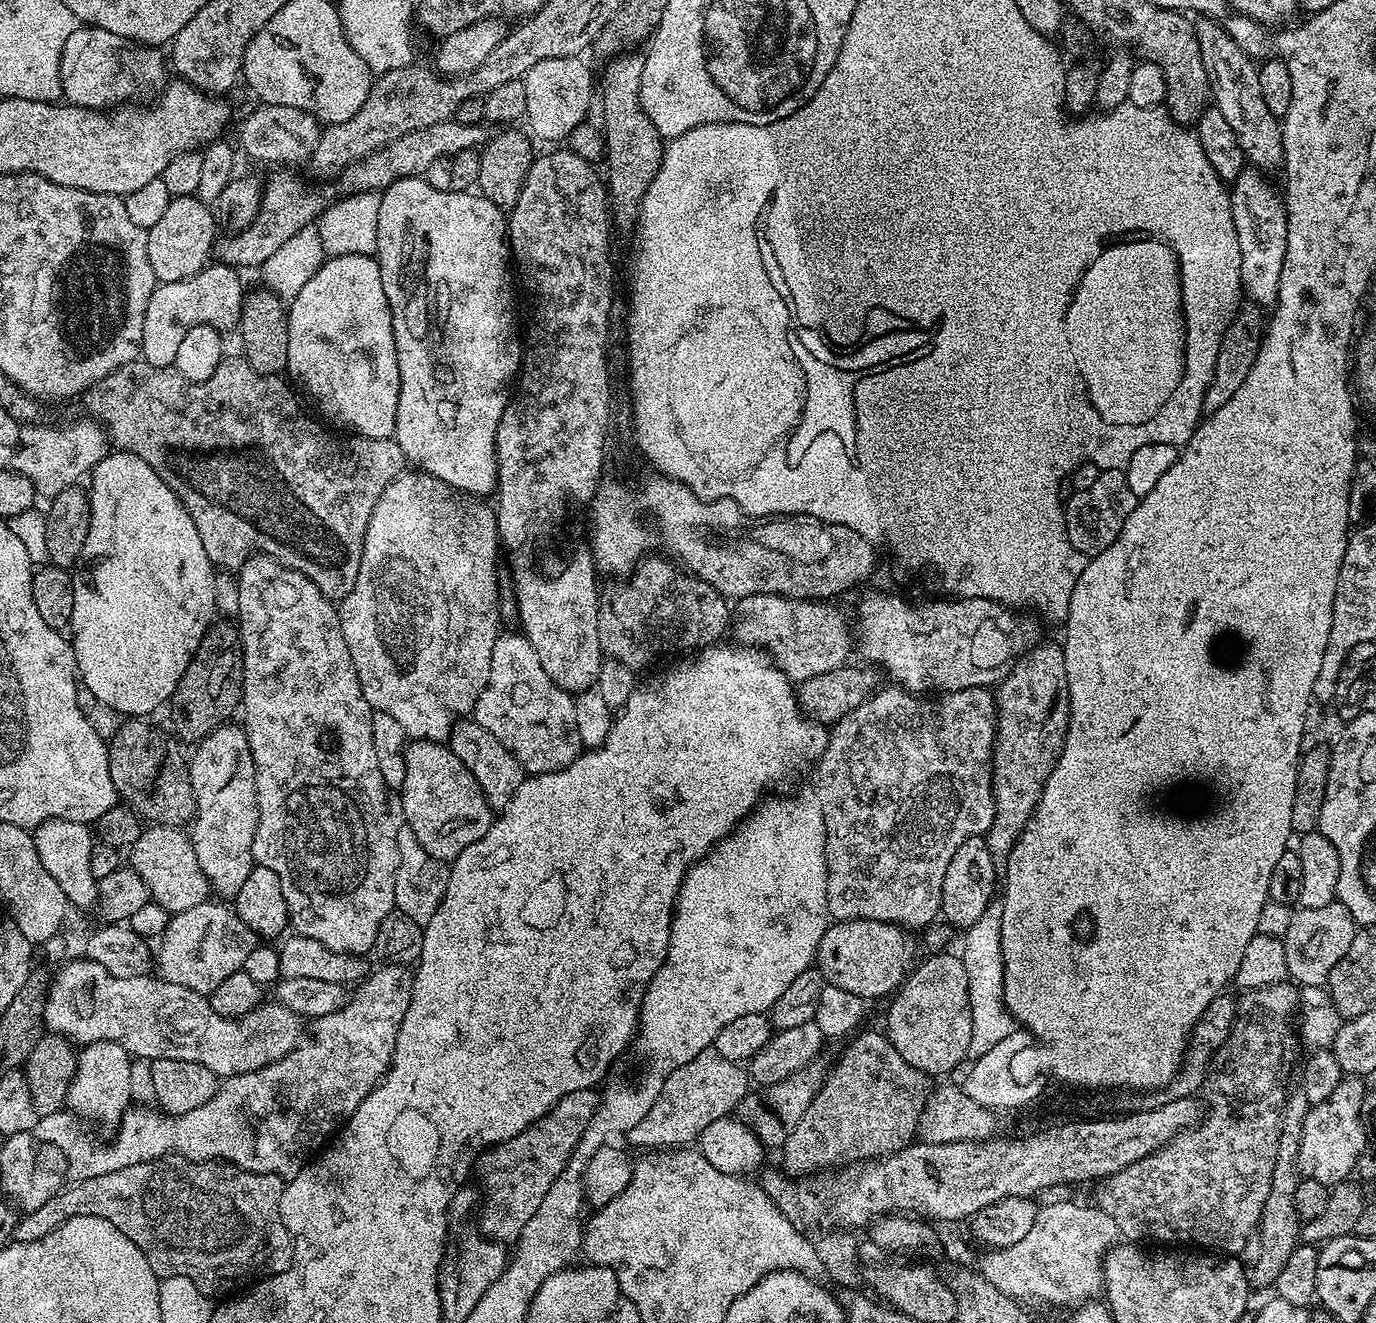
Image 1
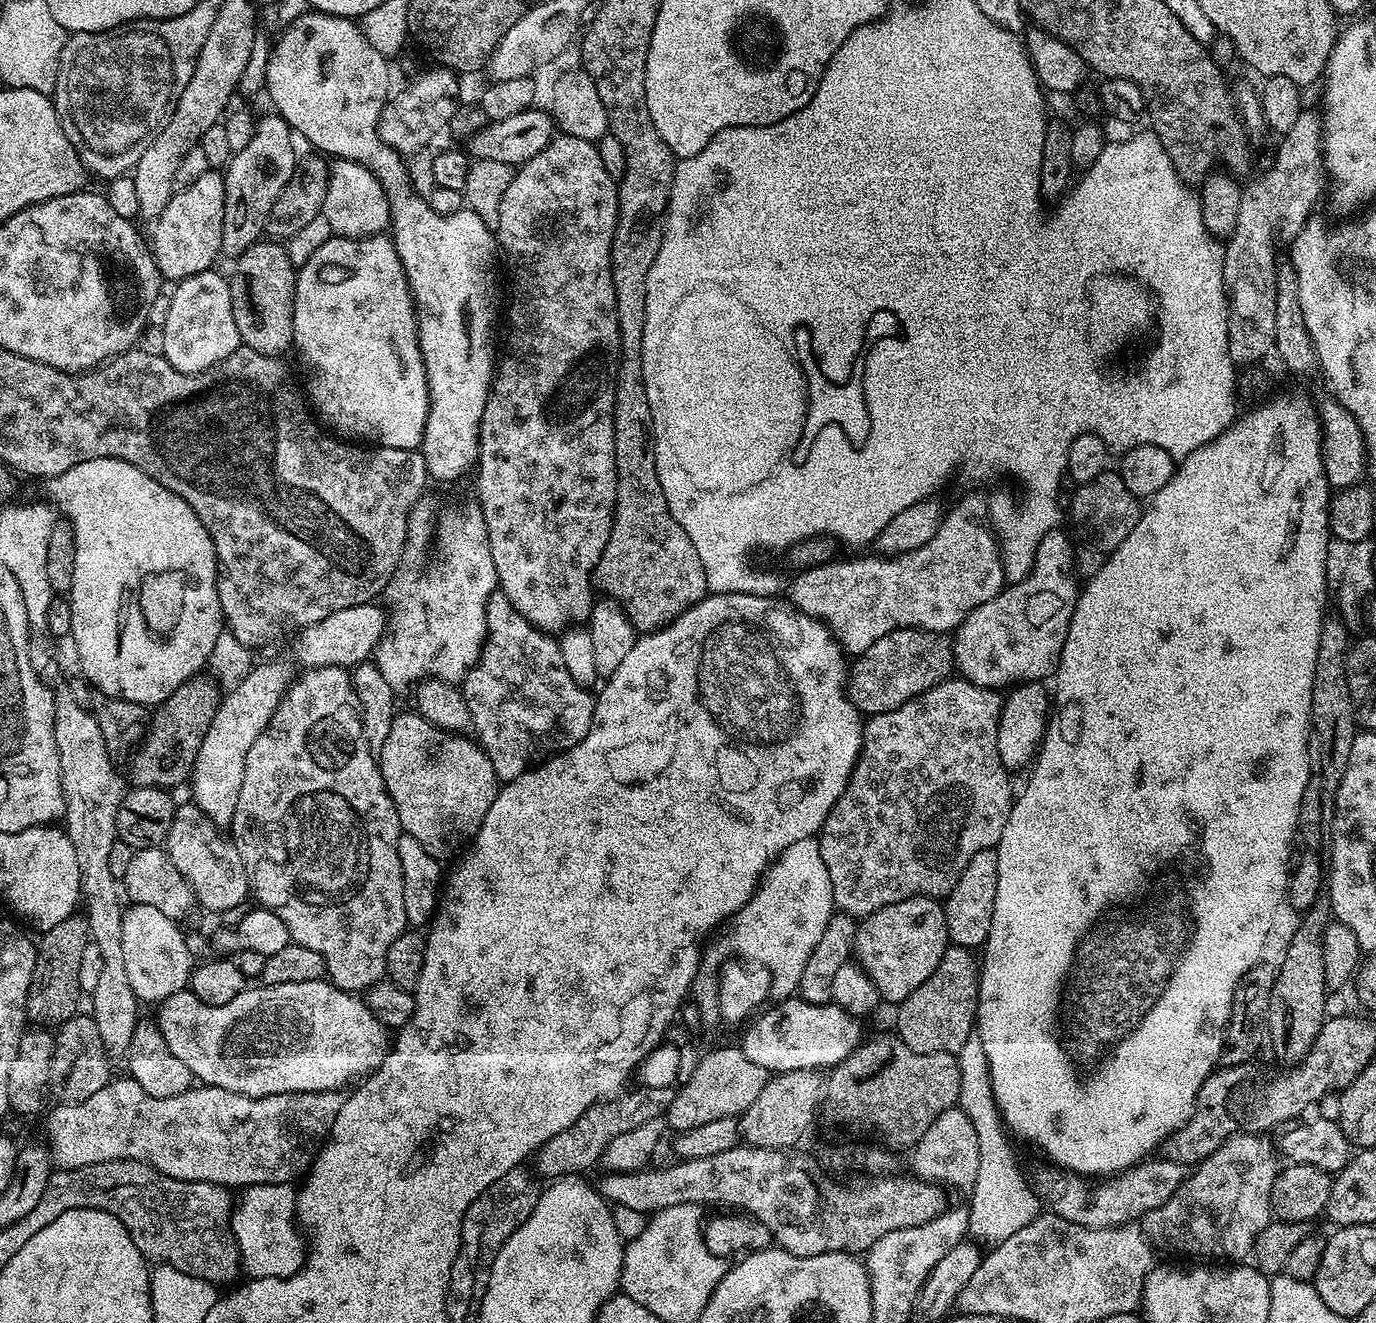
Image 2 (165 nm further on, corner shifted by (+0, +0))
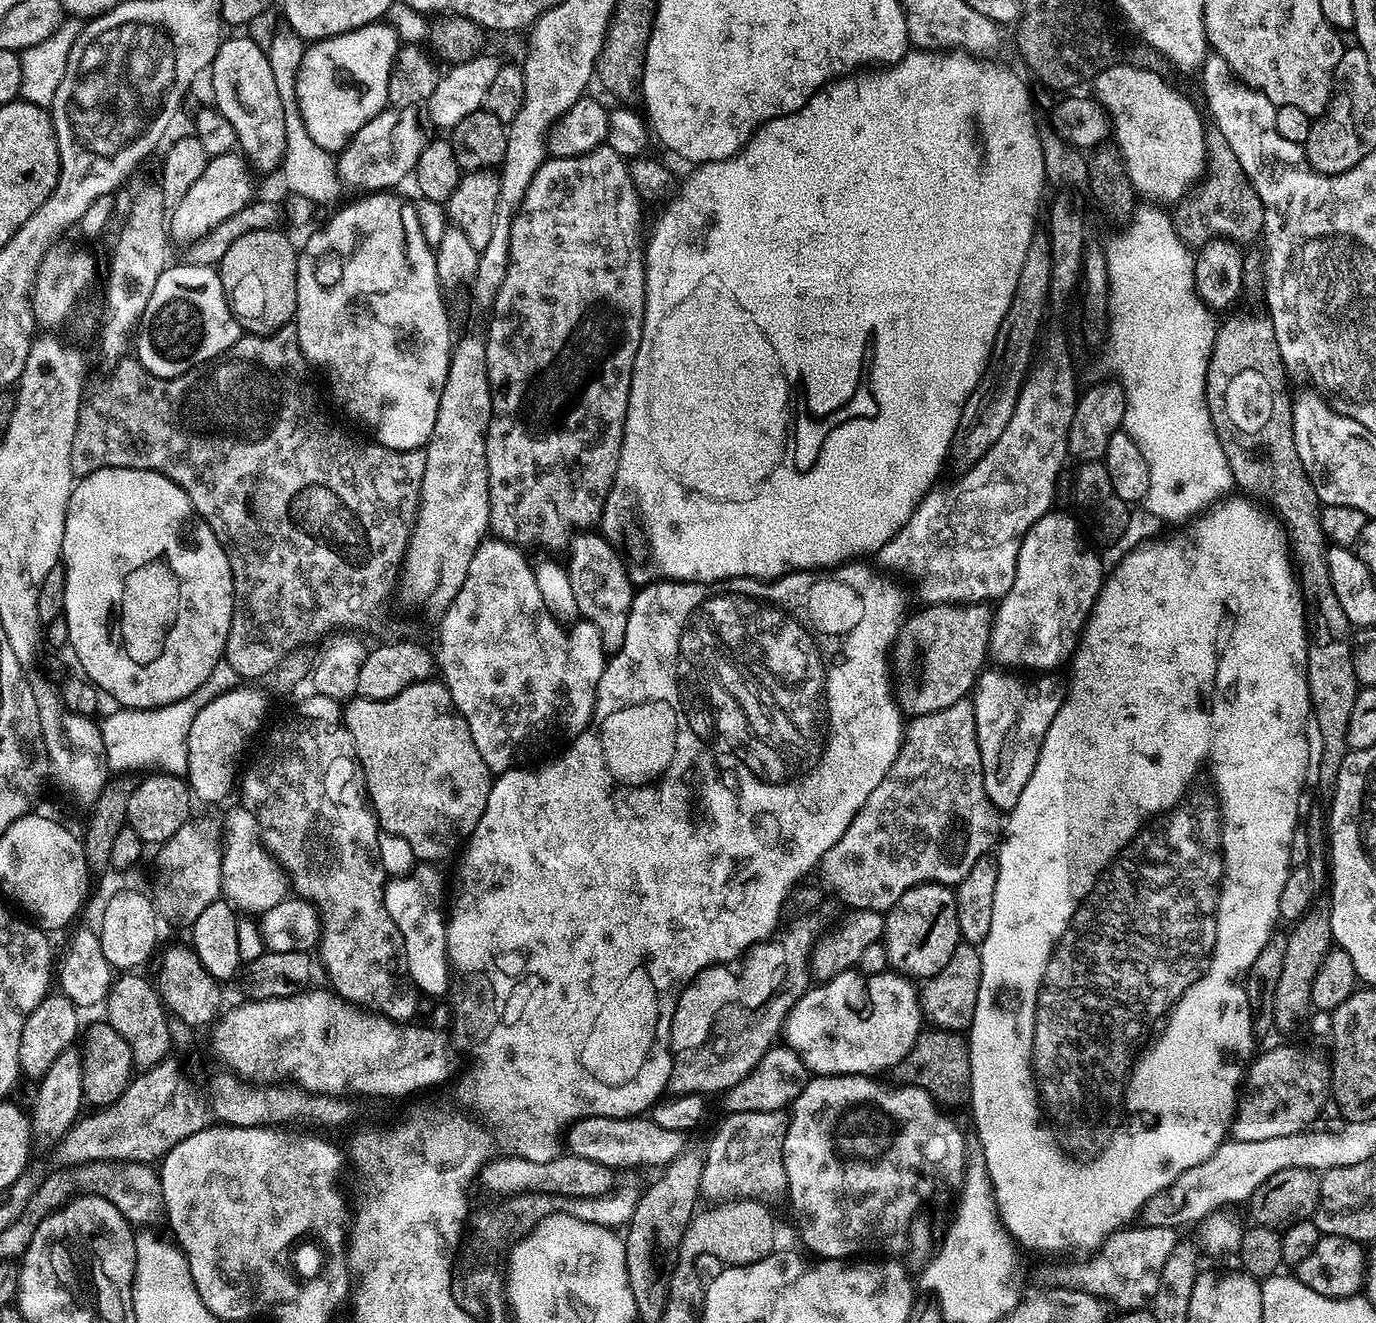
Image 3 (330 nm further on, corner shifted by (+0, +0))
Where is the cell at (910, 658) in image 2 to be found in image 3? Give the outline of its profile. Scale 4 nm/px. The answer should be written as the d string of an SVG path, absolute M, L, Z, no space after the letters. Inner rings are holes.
M987 603L983 604L929 604L919 609L907 617L904 623L900 625L900 633L896 636L890 649L890 668L894 673L894 695L896 704L905 717L925 716L926 714L934 714L938 710L946 710L946 706L954 706L954 702L965 699L975 689L976 679L979 678L981 672L985 671L986 664L984 660L989 659L988 655L988 639L990 638L990 630L992 629L993 609Z

